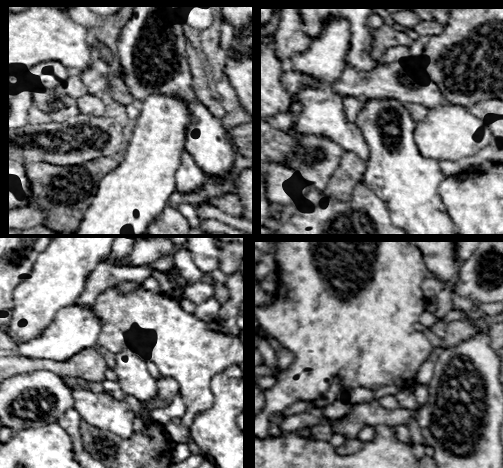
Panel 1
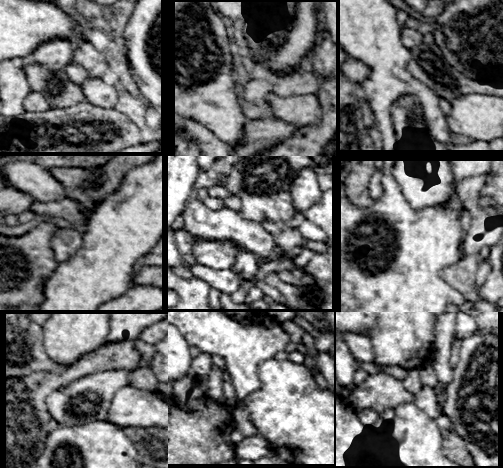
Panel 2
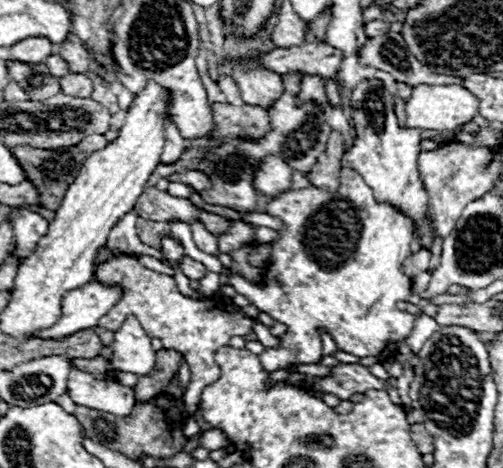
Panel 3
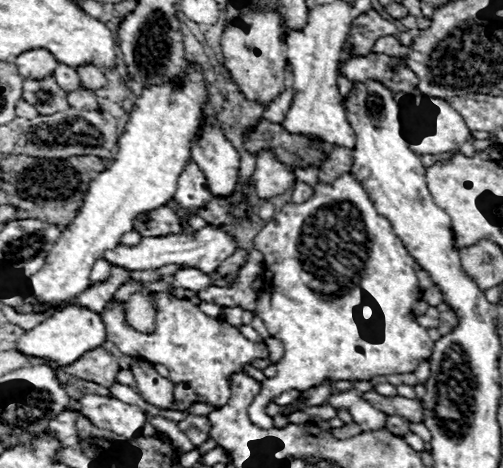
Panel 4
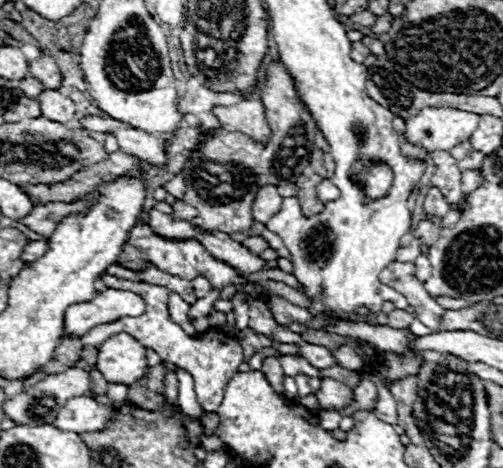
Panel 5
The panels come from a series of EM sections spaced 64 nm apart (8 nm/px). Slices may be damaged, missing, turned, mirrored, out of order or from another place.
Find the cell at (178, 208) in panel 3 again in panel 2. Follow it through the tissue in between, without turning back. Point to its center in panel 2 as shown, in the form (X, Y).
(217, 224)

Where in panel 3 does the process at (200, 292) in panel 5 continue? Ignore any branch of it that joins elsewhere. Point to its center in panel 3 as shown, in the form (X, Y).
(206, 241)

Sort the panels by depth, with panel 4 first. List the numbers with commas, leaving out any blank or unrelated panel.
4, 1, 3, 2, 5

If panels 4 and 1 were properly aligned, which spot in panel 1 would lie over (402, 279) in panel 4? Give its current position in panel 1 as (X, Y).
(410, 289)

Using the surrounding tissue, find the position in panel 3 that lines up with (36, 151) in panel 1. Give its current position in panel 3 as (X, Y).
(16, 130)

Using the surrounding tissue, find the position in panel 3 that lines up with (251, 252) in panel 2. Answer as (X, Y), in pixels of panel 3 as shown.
(209, 238)

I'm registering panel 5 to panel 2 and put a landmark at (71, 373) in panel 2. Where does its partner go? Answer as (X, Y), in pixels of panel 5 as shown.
(23, 376)

